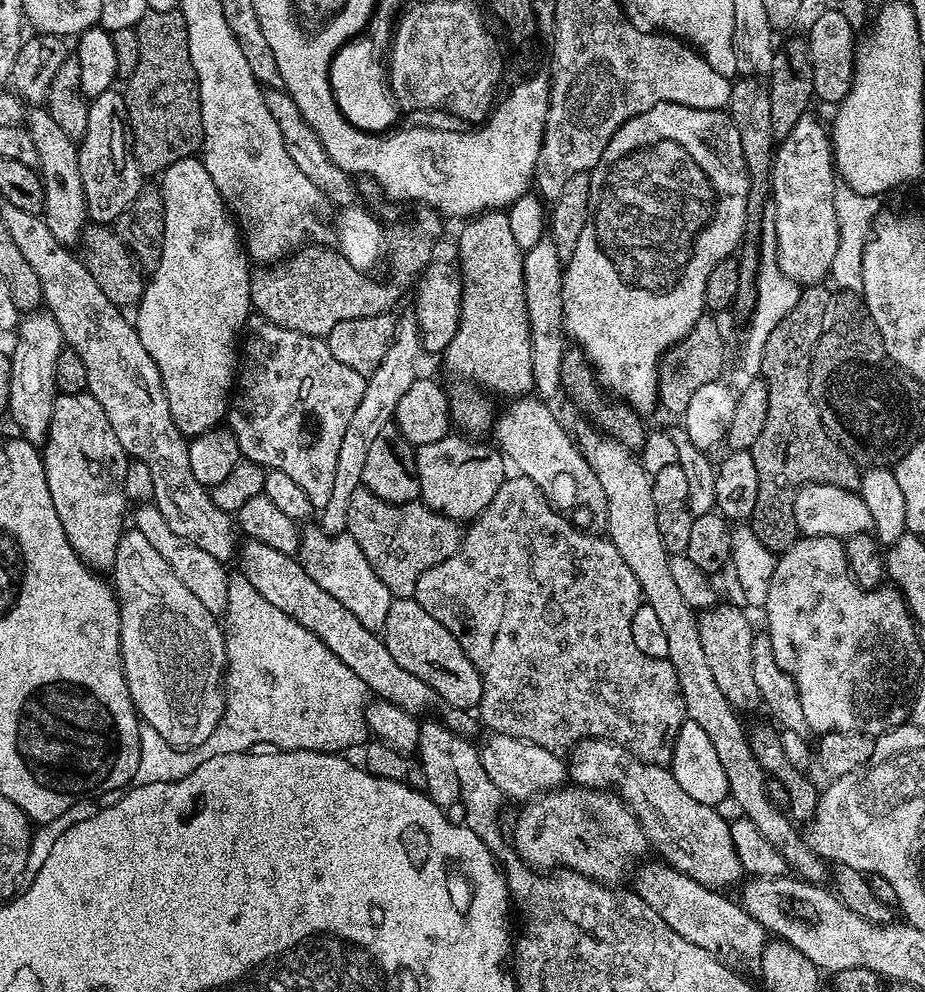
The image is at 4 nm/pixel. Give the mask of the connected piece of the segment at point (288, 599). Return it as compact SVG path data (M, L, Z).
M245 539L238 548L238 571L266 598L266 602L271 602L282 610L290 618L294 618L306 630L310 630L320 639L362 682L367 686L369 693L373 697L390 702L402 710L413 714L428 712L435 704L441 703L440 695L436 693L418 674L410 674L410 670L402 670L398 662L394 662L394 657L390 655L390 650L386 650L383 639L377 633L366 630L338 598L333 598L331 594L326 594L310 574L300 565L299 559L295 555L287 556L278 550L266 546L266 542Z

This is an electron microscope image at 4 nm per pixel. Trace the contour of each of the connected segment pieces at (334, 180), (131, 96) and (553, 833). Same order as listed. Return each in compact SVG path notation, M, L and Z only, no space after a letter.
M283 90L265 91L264 97L271 117L274 118L274 122L278 122L278 130L282 132L282 142L286 146L286 154L290 154L294 166L298 166L298 170L302 170L302 174L306 174L306 178L310 178L310 182L314 182L316 189L327 201L328 199L333 200L340 208L353 207L357 203L356 188L352 185L353 177L349 173L343 172L338 166L334 166L330 154L326 154L326 148L322 146L318 134L314 134L314 130L310 130L310 124L306 122L306 118L302 118L302 110L298 110L298 106L294 106L294 102Z
M148 11L135 27L138 34L138 66L123 89L128 107L126 121L136 165L145 177L159 177L174 162L196 156L204 146L202 106L194 62L190 58L188 27L180 11Z
M561 786L545 792L525 803L524 808L516 816L510 832L510 844L515 848L516 855L537 870L560 870L577 872L599 880L601 884L616 886L624 876L624 860L639 861L644 851L649 851L648 835L645 834L639 818L631 808L611 790L599 788L581 788L579 786Z

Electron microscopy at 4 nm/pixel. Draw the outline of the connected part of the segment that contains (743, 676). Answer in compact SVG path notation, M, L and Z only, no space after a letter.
M717 603L701 611L698 616L698 634L702 637L702 646L708 659L710 670L726 694L726 702L735 708L737 713L745 714L752 707L761 703L757 683L753 675L753 651L751 649L754 629L748 621L749 613L743 607L735 608L732 604Z

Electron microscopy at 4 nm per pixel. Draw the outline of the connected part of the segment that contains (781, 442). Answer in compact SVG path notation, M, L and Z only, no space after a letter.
M820 282L815 283L812 291L804 288L794 308L771 331L762 352L759 375L768 391L770 406L766 410L765 426L750 449L754 471L758 474L758 499L750 527L758 540L777 554L798 538L794 498L802 485L833 484L851 492L860 491L861 465L850 456L844 456L832 440L824 440L824 432L820 432L820 417L813 411L804 387L804 364L808 362L812 340L816 340L827 300Z

